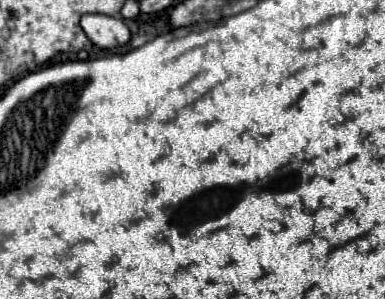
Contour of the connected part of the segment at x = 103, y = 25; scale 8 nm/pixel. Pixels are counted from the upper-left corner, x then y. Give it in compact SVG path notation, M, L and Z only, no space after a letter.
M86 14L80 20L86 36L94 42L94 46L102 50L118 48L124 46L130 40L130 30L128 26L112 16L104 14Z

